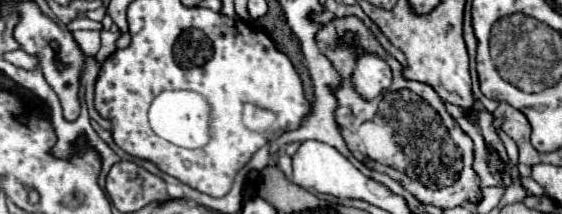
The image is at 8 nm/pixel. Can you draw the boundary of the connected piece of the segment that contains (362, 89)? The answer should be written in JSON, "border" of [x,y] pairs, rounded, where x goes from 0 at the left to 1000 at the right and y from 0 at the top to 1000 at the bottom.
{"border":[[[664,248],[641,257],[639,299],[630,336],[630,402],[648,458],[673,449],[698,383],[698,336],[690,299]]]}

